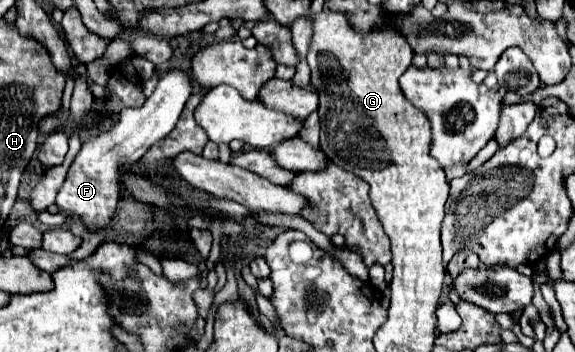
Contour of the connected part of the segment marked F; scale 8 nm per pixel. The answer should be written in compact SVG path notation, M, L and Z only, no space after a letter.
M171 71L159 79L155 93L145 101L143 107L121 109L115 123L97 137L91 137L83 143L79 155L69 167L67 179L57 193L57 207L81 215L89 229L99 229L109 223L113 217L117 199L119 199L119 173L125 167L131 167L133 161L139 161L153 143L163 139L177 125L185 101L191 95L191 79L183 71Z

